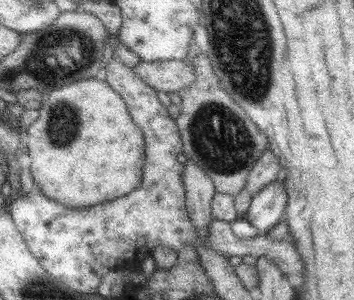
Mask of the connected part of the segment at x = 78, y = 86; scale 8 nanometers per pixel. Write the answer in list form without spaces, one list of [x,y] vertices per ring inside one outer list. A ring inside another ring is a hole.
[[[102,76],[75,80],[51,90],[47,98],[41,101],[38,113],[38,117],[25,128],[25,143],[31,159],[28,169],[32,179],[47,198],[61,202],[63,206],[88,207],[113,201],[133,192],[140,185],[145,162],[143,134],[129,116],[125,101]]]

